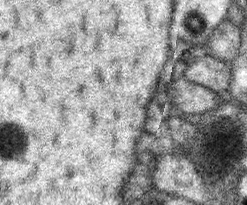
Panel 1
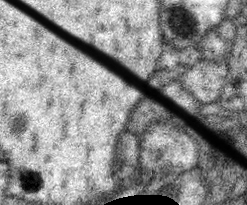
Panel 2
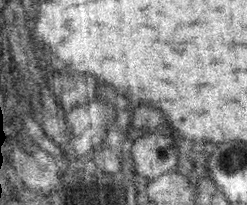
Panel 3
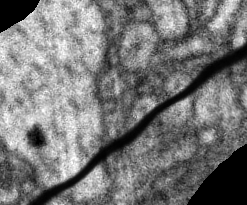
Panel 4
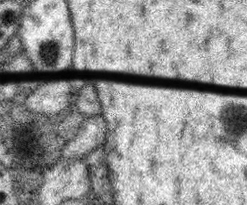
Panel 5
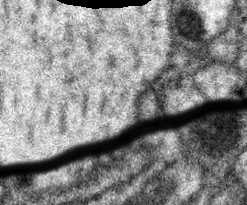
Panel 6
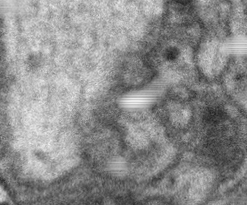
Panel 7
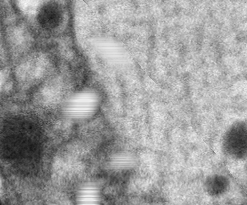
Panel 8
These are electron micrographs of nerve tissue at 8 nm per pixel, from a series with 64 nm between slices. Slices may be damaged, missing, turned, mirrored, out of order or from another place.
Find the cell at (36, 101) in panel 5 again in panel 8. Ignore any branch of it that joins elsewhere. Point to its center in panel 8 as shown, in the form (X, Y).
(56, 92)

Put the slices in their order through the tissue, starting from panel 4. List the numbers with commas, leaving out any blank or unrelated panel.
4, 7, 3, 6, 2, 8, 1, 5

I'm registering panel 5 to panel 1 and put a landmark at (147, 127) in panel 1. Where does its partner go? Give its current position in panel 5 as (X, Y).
(100, 104)

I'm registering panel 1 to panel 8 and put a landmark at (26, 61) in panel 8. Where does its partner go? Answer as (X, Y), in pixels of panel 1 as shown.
(217, 61)

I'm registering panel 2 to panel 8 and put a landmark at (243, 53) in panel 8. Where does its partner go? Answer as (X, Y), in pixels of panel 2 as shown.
(12, 36)

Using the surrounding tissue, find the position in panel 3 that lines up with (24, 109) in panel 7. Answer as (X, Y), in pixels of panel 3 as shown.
(115, 1)

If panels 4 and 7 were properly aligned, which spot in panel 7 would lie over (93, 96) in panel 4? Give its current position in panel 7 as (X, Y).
(105, 65)

